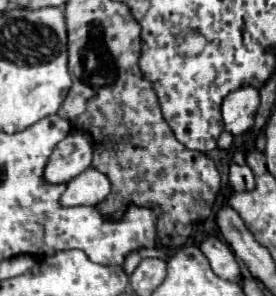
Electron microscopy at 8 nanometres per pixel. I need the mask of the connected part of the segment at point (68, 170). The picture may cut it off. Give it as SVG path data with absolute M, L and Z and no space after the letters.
M84 131L70 133L64 141L60 141L50 155L50 161L44 169L44 177L48 183L68 183L82 171L86 171L92 163L92 139Z

